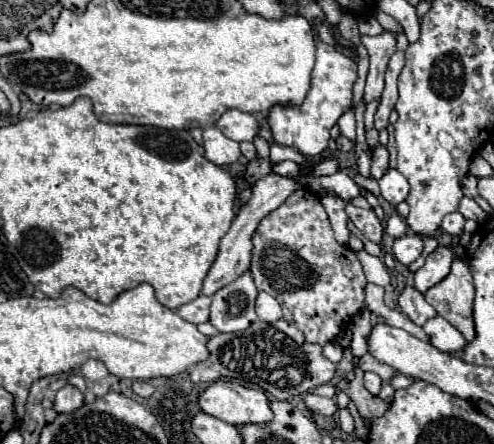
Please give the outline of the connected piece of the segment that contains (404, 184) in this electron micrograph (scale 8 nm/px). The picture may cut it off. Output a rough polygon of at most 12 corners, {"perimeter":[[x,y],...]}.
{"perimeter":[[394,168],[378,180],[390,204],[404,202],[408,180]]}

